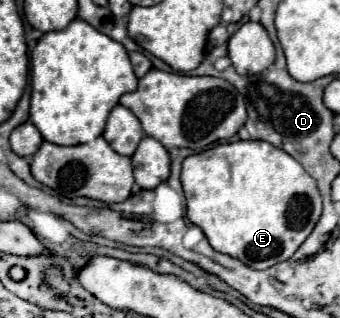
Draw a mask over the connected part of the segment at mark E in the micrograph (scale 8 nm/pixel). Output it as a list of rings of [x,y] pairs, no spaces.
[[[266,141],[218,143],[198,155],[186,157],[182,163],[182,187],[188,201],[188,219],[204,231],[210,245],[252,269],[268,269],[290,259],[322,215],[322,197],[316,181],[294,157]]]

